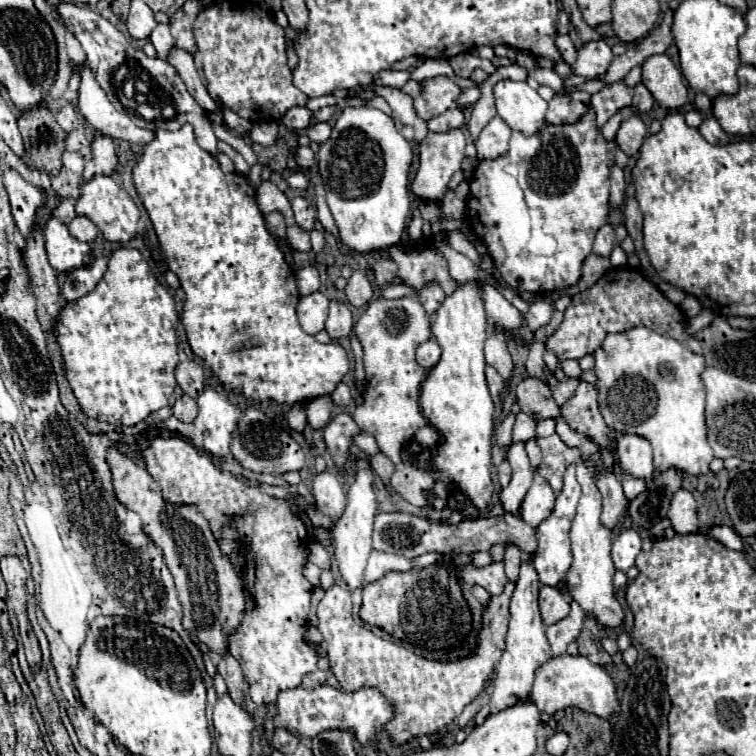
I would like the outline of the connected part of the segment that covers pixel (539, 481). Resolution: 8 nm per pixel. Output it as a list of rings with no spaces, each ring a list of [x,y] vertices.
[[[535,475],[535,481],[521,505],[521,519],[527,525],[537,527],[551,515],[553,507],[555,507],[555,495],[551,491],[551,485],[541,475]]]

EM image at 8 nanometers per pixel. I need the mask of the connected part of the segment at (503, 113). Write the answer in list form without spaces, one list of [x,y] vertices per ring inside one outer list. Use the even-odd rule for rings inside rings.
[[[499,81],[495,85],[497,115],[515,131],[523,135],[535,135],[545,127],[547,101],[531,89],[525,81]]]

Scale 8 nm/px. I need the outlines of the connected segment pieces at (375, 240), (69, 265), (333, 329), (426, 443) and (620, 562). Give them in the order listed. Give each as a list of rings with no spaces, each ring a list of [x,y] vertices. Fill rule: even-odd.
[[[373,107],[343,109],[331,139],[319,149],[317,165],[325,185],[327,205],[339,229],[339,239],[351,251],[381,251],[401,241],[411,211],[407,189],[411,161],[411,145],[395,129],[389,115]]]
[[[51,217],[45,225],[45,247],[49,263],[59,273],[69,273],[73,269],[85,267],[93,257],[89,243],[81,243],[69,235],[67,225]]]
[[[331,301],[329,303],[329,317],[325,321],[325,331],[331,335],[331,339],[341,339],[351,333],[353,319],[351,311],[343,301]]]
[[[427,425],[427,427],[421,427],[417,433],[415,433],[415,439],[419,443],[423,443],[423,447],[435,447],[437,441],[439,441],[439,433],[435,427]]]
[[[623,529],[619,533],[619,539],[613,541],[613,549],[611,549],[611,557],[613,563],[619,571],[627,571],[629,567],[635,565],[635,557],[641,551],[641,537],[637,531],[633,529]]]

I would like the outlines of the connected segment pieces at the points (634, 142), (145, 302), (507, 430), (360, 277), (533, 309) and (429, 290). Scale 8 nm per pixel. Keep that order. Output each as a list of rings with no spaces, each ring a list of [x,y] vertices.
[[[633,115],[633,117],[629,117],[629,119],[625,119],[625,121],[621,123],[615,141],[617,141],[617,145],[623,149],[625,155],[633,157],[633,155],[639,153],[639,149],[641,149],[645,137],[647,137],[647,127],[645,127],[645,123],[643,123],[639,117]]]
[[[117,249],[111,257],[109,257],[109,267],[107,267],[107,273],[105,277],[97,283],[95,291],[91,291],[89,295],[85,295],[83,299],[77,299],[75,303],[67,303],[67,307],[63,309],[61,317],[59,317],[59,323],[55,325],[55,337],[57,337],[57,343],[61,345],[61,353],[63,353],[63,359],[65,359],[65,371],[67,371],[67,381],[83,409],[83,413],[87,417],[93,417],[93,419],[99,419],[99,421],[107,421],[111,425],[137,425],[139,421],[143,421],[149,413],[165,407],[169,403],[169,397],[175,389],[175,365],[179,363],[179,357],[177,357],[177,332],[176,328],[179,322],[179,315],[175,311],[175,301],[173,297],[169,295],[169,291],[157,281],[155,273],[151,271],[149,263],[143,259],[143,255],[137,251],[137,249]]]
[[[509,413],[501,425],[495,429],[495,435],[493,435],[493,443],[497,447],[509,447],[513,441],[511,441],[511,429],[513,429],[513,423],[515,423],[515,415]]]
[[[363,269],[353,271],[353,275],[349,277],[349,283],[345,287],[345,295],[353,307],[365,307],[373,299],[373,287],[367,277],[367,271],[363,271]]]
[[[542,298],[537,299],[531,303],[529,311],[525,313],[525,319],[527,319],[527,326],[532,332],[541,328],[543,323],[549,323],[553,315],[553,309],[551,304]]]
[[[429,281],[419,289],[419,301],[423,303],[427,315],[433,315],[439,309],[439,303],[443,303],[443,299],[445,299],[445,293],[437,281]]]

